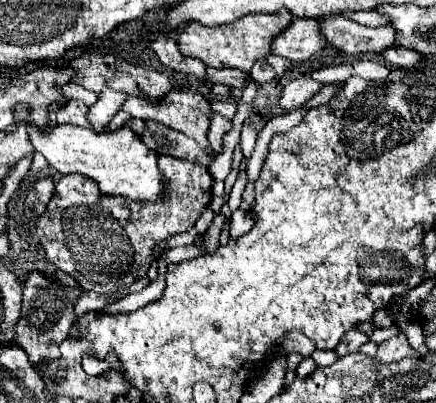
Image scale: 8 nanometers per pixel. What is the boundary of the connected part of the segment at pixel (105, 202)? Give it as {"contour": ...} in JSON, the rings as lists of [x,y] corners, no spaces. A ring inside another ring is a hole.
{"contour":[[[162,155],[158,165],[162,171],[166,171],[166,175],[170,175],[170,199],[166,199],[166,203],[130,203],[130,199],[102,195],[98,185],[82,175],[64,175],[56,183],[56,195],[48,203],[46,213],[36,221],[36,235],[46,251],[46,257],[58,269],[68,273],[84,291],[114,293],[146,277],[146,271],[154,259],[154,249],[168,237],[194,227],[202,209],[212,201],[212,177],[204,165],[182,161],[170,155]]]}

